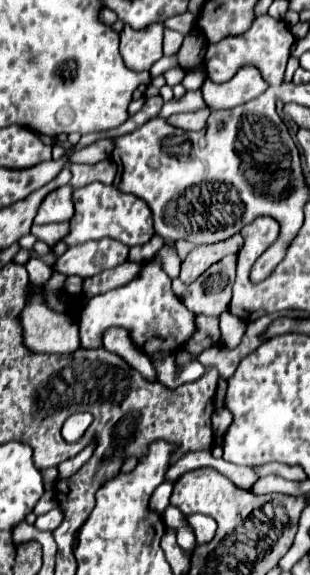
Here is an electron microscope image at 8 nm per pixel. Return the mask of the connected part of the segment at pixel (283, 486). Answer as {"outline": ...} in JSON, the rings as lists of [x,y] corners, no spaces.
{"outline":[[[266,475],[252,485],[254,493],[288,493],[294,495],[294,483],[286,481],[278,475]]]}

